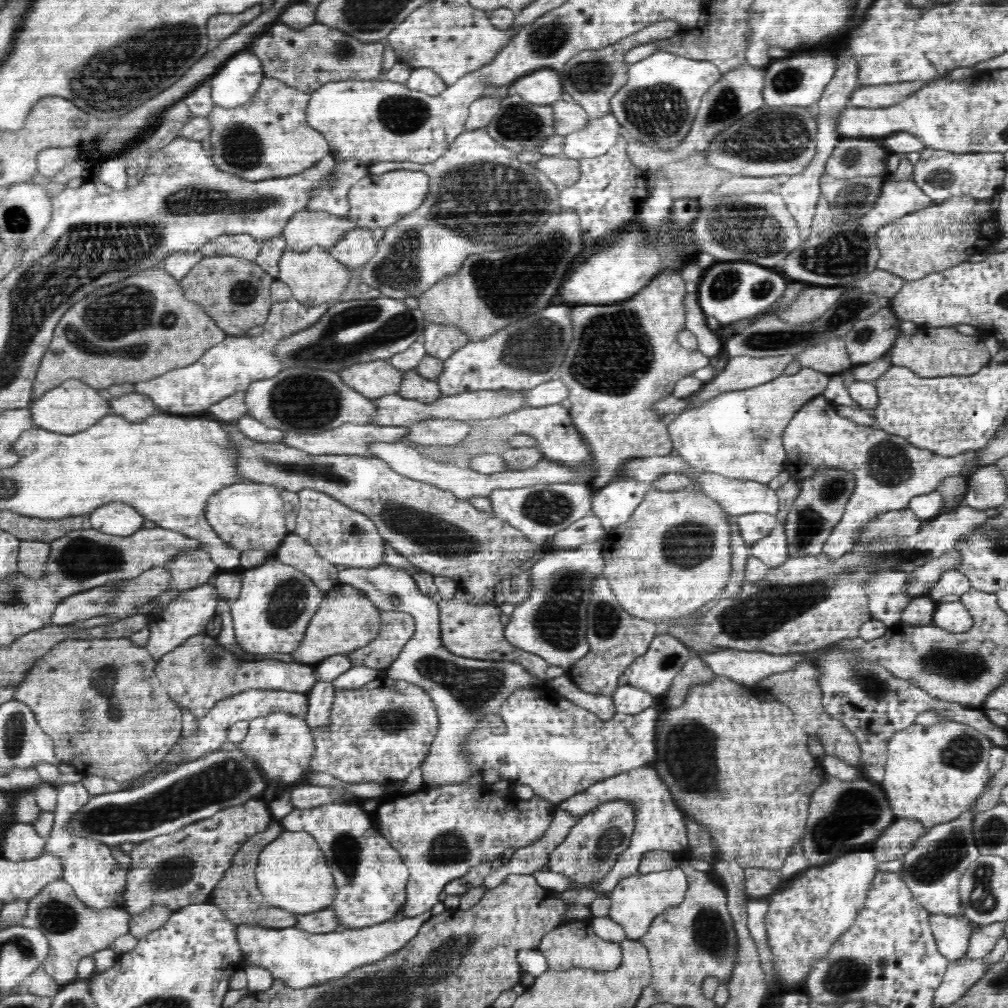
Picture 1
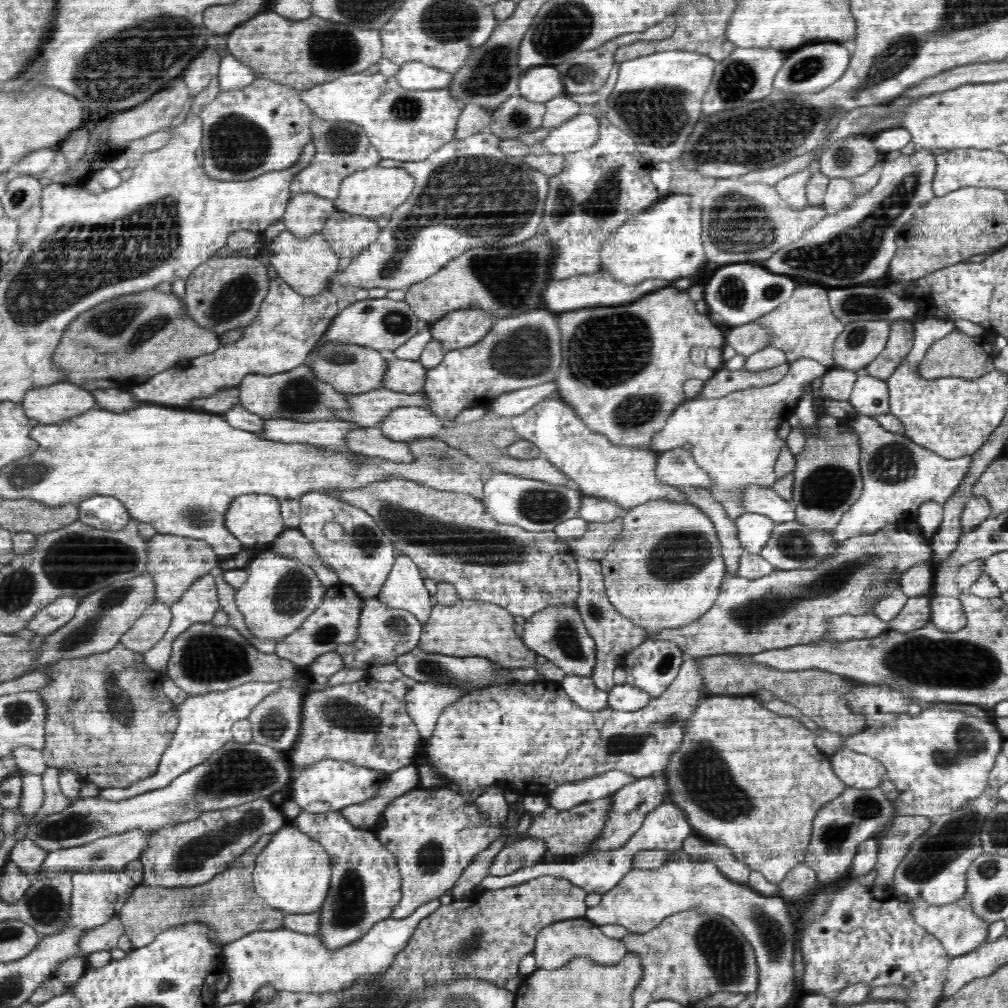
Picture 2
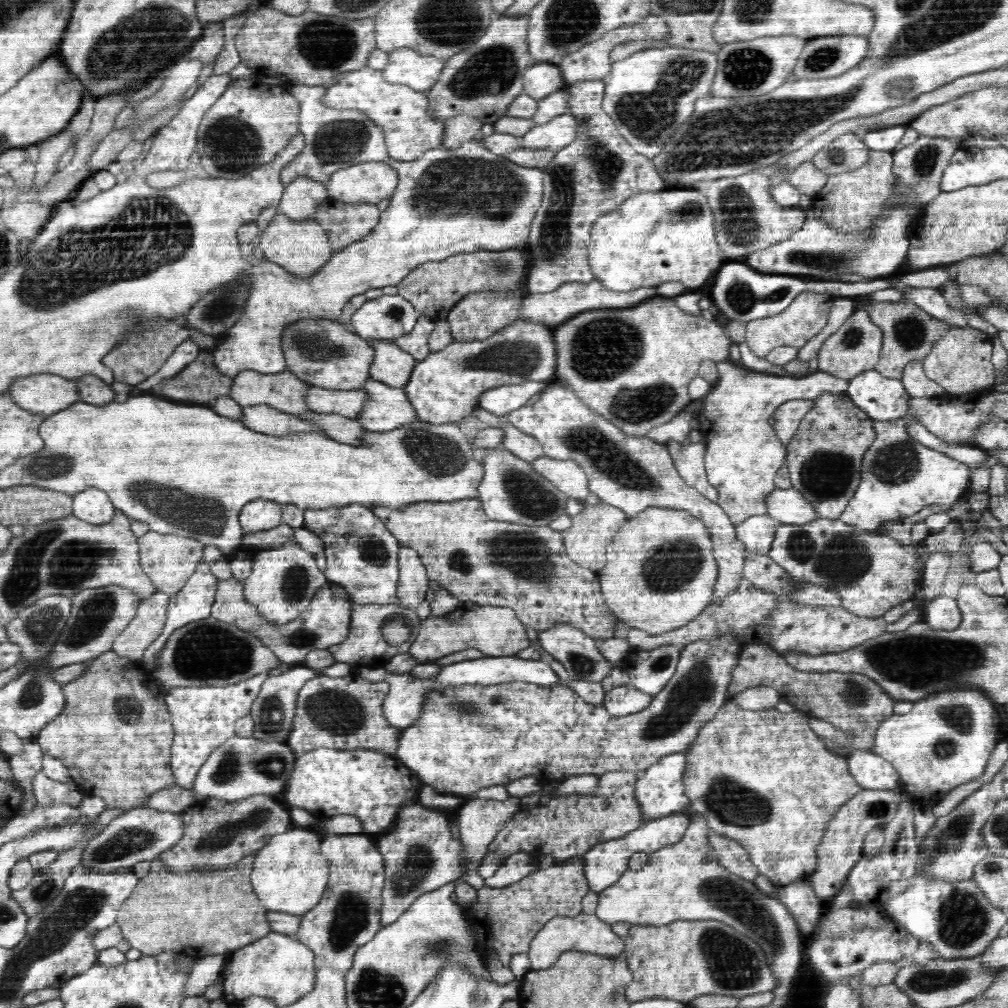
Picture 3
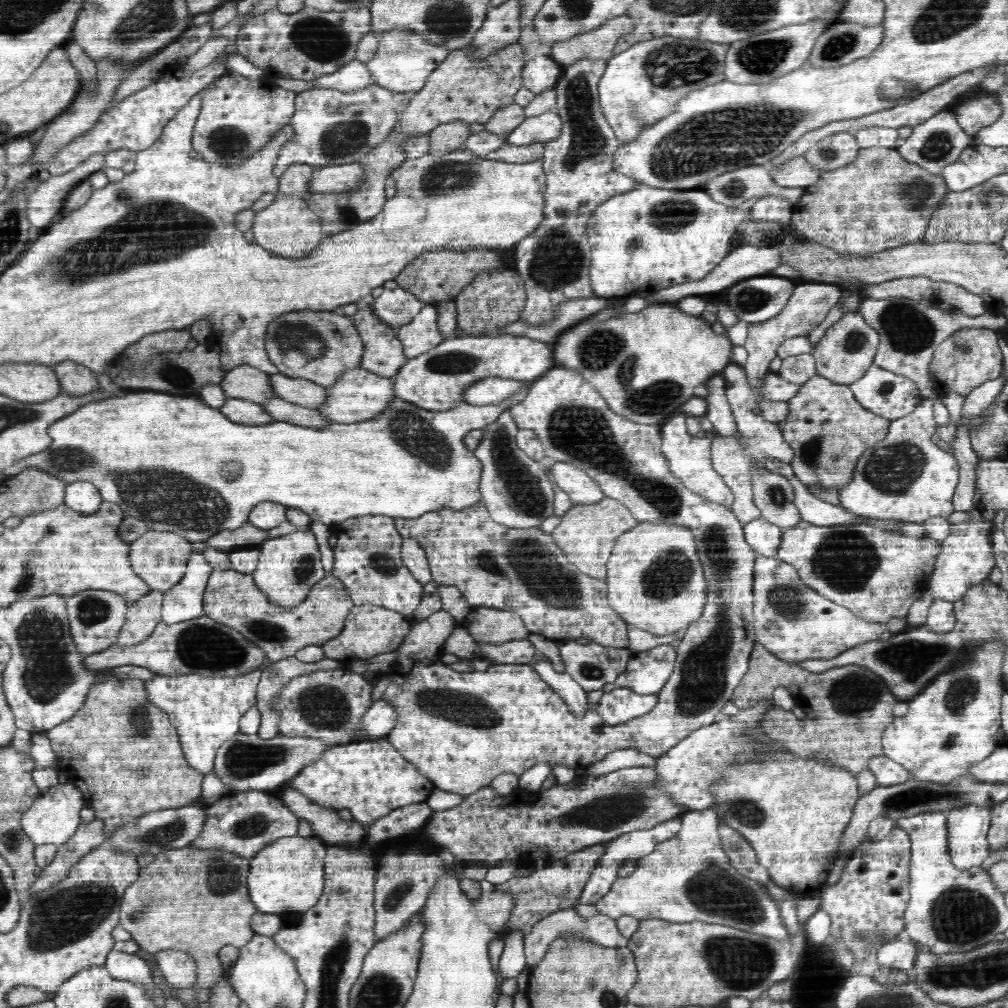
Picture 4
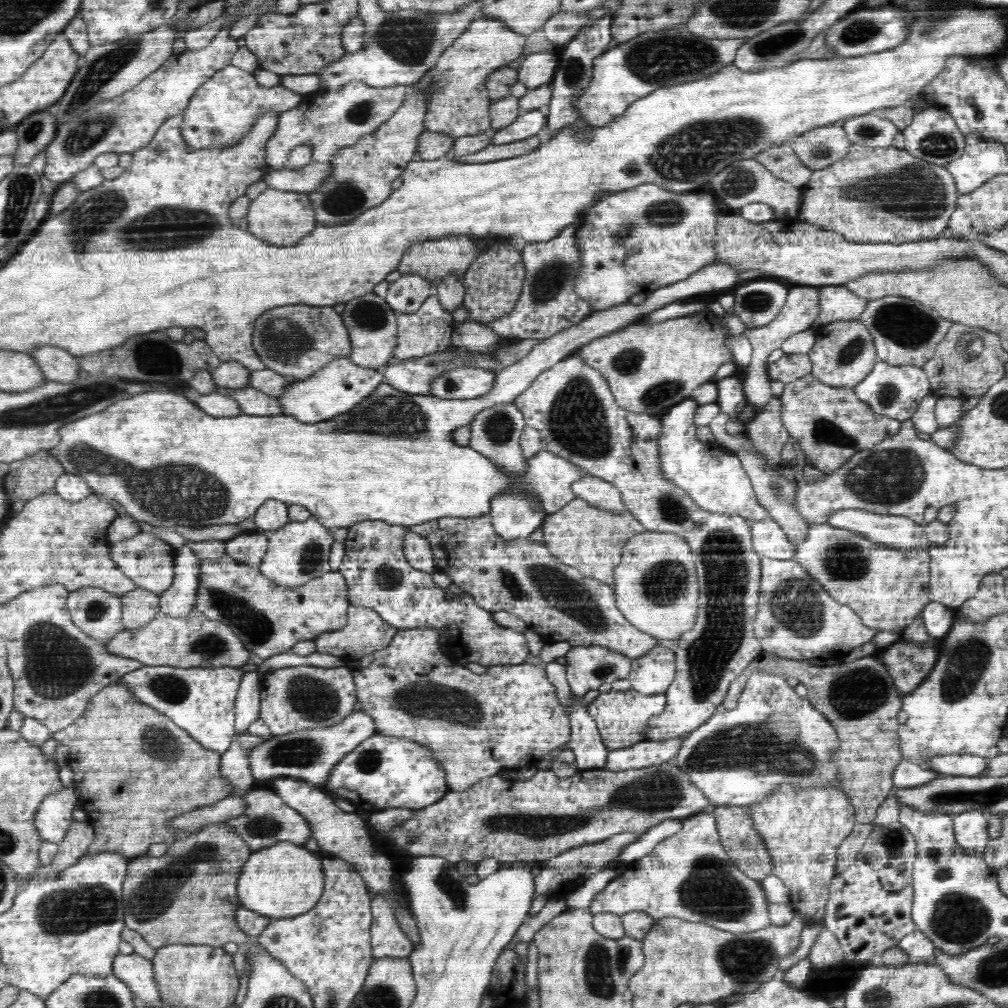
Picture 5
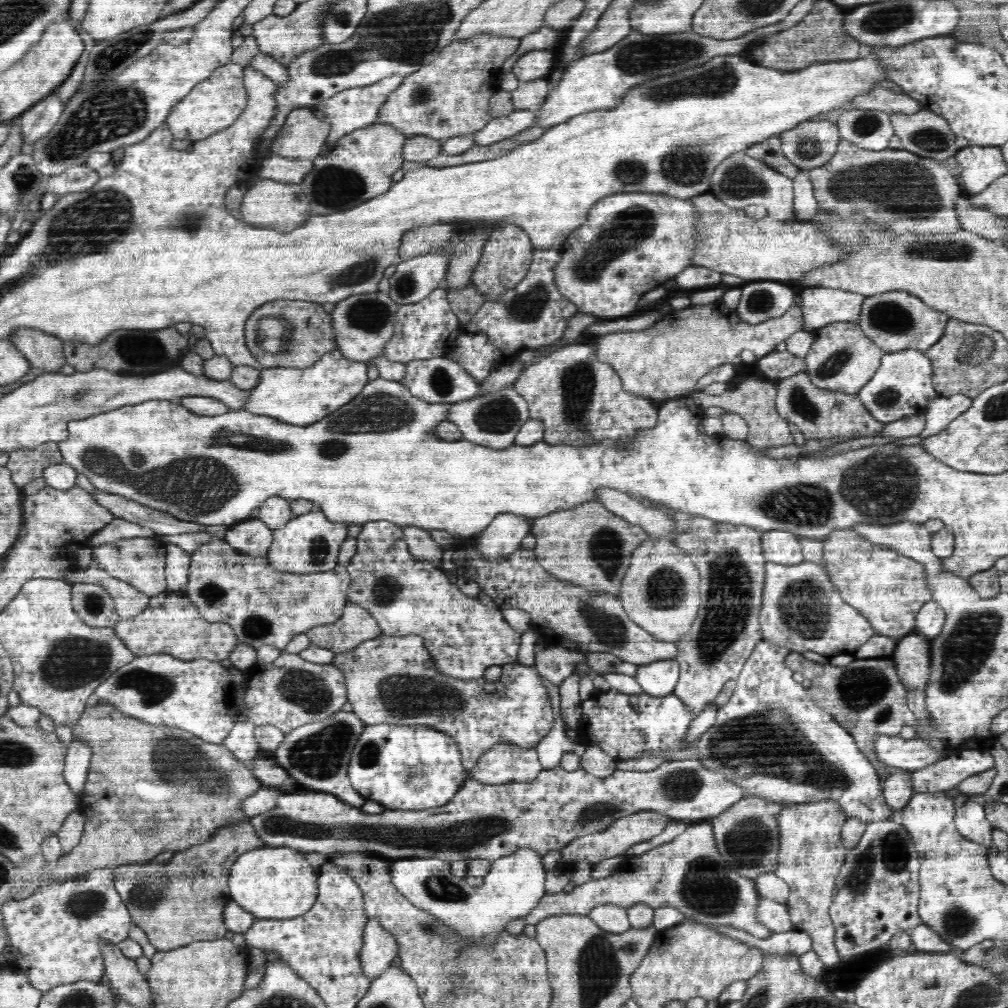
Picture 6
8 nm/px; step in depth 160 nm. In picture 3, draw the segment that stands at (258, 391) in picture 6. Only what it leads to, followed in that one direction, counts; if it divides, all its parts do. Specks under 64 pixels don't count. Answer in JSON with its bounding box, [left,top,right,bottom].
[358,379,419,433]

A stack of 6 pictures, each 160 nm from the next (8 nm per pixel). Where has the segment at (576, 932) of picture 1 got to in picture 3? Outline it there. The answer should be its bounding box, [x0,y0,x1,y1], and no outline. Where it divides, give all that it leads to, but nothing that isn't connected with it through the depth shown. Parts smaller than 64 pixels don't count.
[528,913,625,970]

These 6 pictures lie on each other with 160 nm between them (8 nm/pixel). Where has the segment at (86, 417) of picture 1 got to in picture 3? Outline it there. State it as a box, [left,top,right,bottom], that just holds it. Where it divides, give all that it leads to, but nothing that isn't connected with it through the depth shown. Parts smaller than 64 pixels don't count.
[8,374,81,417]

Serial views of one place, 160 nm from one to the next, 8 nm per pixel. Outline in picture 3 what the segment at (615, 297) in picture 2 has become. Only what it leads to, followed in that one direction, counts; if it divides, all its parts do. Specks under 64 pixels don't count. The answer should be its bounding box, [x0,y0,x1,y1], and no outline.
[520,279,658,330]

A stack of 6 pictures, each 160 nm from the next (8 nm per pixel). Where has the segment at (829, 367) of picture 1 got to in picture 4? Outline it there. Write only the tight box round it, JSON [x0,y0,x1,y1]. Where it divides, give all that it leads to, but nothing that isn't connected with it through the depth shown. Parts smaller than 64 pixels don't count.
[743,283,841,388]

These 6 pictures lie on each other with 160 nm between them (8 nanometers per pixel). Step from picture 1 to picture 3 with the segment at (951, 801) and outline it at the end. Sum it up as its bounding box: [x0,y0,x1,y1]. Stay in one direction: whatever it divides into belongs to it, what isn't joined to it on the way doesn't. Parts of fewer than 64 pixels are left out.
[871,686,999,803]

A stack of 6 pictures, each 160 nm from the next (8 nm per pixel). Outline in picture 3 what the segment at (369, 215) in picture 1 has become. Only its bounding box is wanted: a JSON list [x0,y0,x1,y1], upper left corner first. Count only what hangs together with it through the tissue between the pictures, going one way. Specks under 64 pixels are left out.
[325,162,398,204]

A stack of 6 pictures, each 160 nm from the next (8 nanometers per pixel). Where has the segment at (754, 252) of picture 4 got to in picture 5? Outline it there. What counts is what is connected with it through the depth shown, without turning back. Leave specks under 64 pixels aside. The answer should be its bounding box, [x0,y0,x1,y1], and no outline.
[49,261,740,530]

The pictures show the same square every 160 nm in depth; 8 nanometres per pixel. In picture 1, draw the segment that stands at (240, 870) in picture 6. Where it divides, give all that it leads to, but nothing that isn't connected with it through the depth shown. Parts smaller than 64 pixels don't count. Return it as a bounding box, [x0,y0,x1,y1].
[255,831,338,915]

